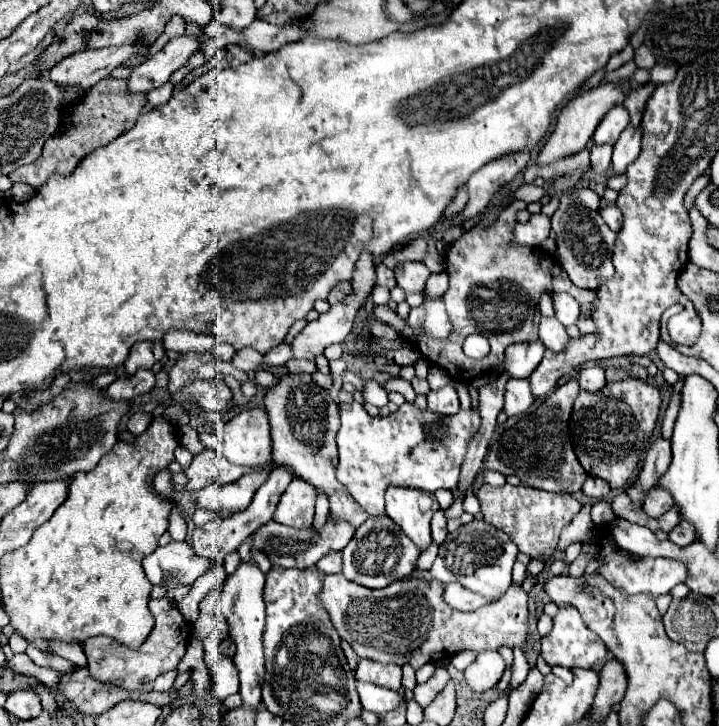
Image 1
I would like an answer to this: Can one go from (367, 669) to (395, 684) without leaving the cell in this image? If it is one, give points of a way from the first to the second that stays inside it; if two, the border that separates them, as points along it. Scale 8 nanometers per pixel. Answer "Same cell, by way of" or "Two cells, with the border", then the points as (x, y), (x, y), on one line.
Same cell, by way of (384, 674)

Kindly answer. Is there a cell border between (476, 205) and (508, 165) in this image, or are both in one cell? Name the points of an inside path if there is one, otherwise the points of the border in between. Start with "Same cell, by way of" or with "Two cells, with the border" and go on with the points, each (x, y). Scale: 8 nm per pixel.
Same cell, by way of (484, 182)

